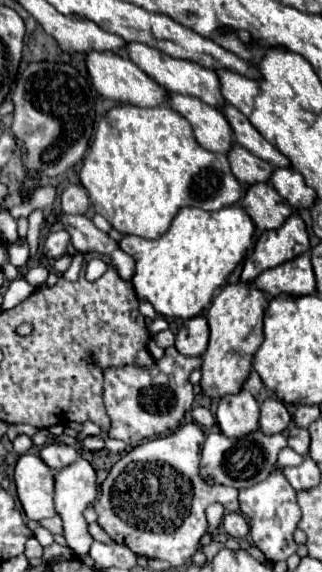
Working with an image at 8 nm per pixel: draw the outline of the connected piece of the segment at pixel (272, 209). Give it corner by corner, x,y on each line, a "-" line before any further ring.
253,184
243,198
243,208
259,230
277,230
293,214
289,202
271,184

